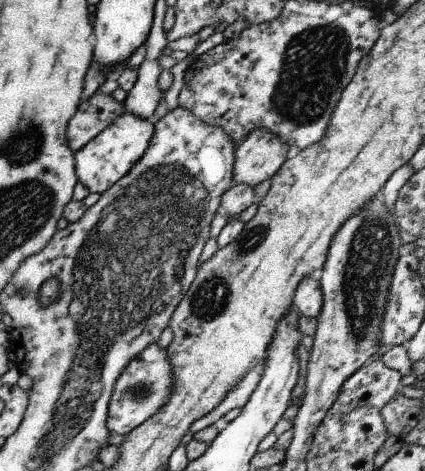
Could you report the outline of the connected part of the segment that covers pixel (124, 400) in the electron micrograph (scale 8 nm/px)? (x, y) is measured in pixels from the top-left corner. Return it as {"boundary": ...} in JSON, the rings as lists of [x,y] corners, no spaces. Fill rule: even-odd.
{"boundary":[[[153,342],[143,352],[139,352],[133,360],[130,360],[127,367],[117,378],[109,401],[106,426],[110,432],[117,432],[121,436],[127,436],[129,432],[133,432],[134,428],[141,426],[144,420],[149,420],[159,408],[163,408],[169,402],[171,396],[173,396],[173,364],[169,362],[167,350],[161,348],[159,342]]]}

